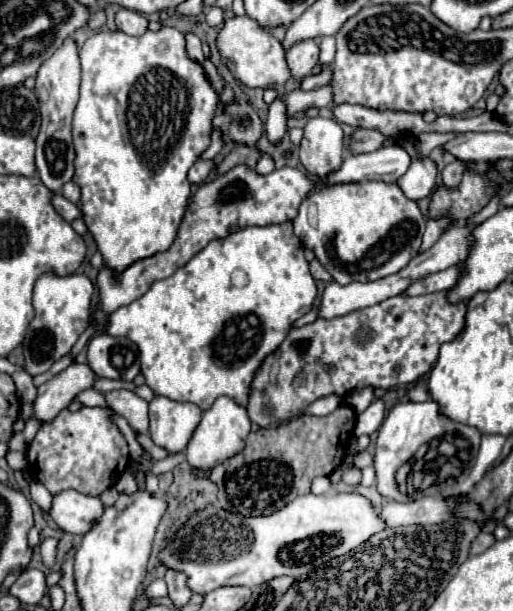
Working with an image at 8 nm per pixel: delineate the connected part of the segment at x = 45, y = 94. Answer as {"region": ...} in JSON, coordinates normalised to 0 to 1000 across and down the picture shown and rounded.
{"region":[[[125,65],[125,72],[94,95],[70,124],[70,160],[78,167],[82,209],[70,226],[70,282],[94,311],[113,314],[129,298],[144,288],[144,239],[136,223],[140,183],[152,167],[152,141],[156,141],[156,101],[152,82],[140,65]]]}

